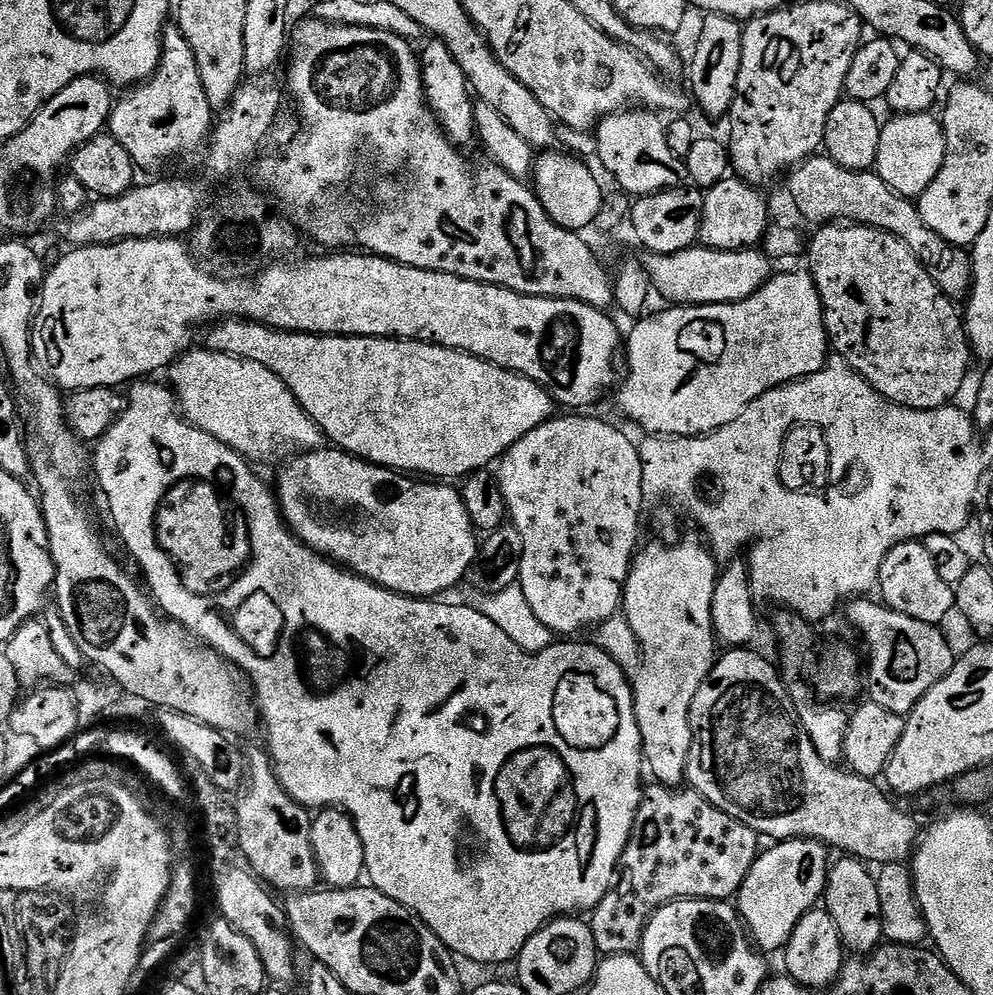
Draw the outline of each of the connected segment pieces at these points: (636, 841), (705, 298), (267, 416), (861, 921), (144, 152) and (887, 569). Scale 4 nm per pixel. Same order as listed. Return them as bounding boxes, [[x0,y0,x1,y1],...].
[[590,782,762,957],[642,246,774,306],[167,350,326,460],[822,855,884,954],[106,27,214,169],[878,540,956,625]]

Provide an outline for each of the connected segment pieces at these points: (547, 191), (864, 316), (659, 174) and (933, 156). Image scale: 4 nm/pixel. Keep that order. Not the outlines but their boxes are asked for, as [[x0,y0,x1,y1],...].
[[532,150,604,231],[806,222,974,408],[594,106,688,198],[874,112,946,198]]

